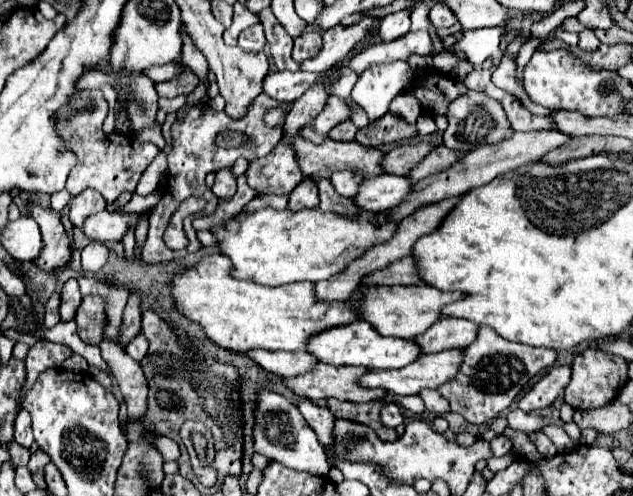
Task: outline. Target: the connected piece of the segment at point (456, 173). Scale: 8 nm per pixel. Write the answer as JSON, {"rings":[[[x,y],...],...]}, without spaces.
{"rings":[[[514,131],[512,137],[500,141],[500,143],[494,143],[494,145],[480,145],[478,149],[472,149],[468,151],[458,163],[454,163],[452,167],[448,167],[446,171],[440,171],[440,173],[434,173],[434,175],[428,175],[424,177],[422,181],[414,183],[412,191],[404,197],[404,201],[392,209],[386,209],[384,215],[390,217],[390,221],[394,223],[400,223],[402,219],[406,219],[408,215],[412,215],[414,211],[418,211],[422,205],[432,205],[432,203],[438,203],[442,199],[450,199],[450,197],[458,197],[474,187],[482,187],[486,183],[490,183],[494,177],[498,175],[504,175],[504,173],[510,173],[514,169],[518,169],[520,165],[528,165],[528,163],[534,163],[538,159],[542,159],[548,151],[564,145],[570,137],[560,133],[560,131],[532,131],[532,133],[518,133]]]}

